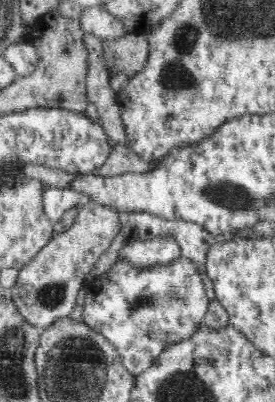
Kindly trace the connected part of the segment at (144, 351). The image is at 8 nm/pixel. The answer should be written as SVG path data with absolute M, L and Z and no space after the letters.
M184 257L175 259L171 265L165 267L159 265L151 269L135 269L132 265L118 259L111 269L92 282L89 295L84 297L82 321L115 346L125 369L136 377L151 367L165 346L192 335L207 313L209 302L210 299L206 295L199 274L192 262Z

